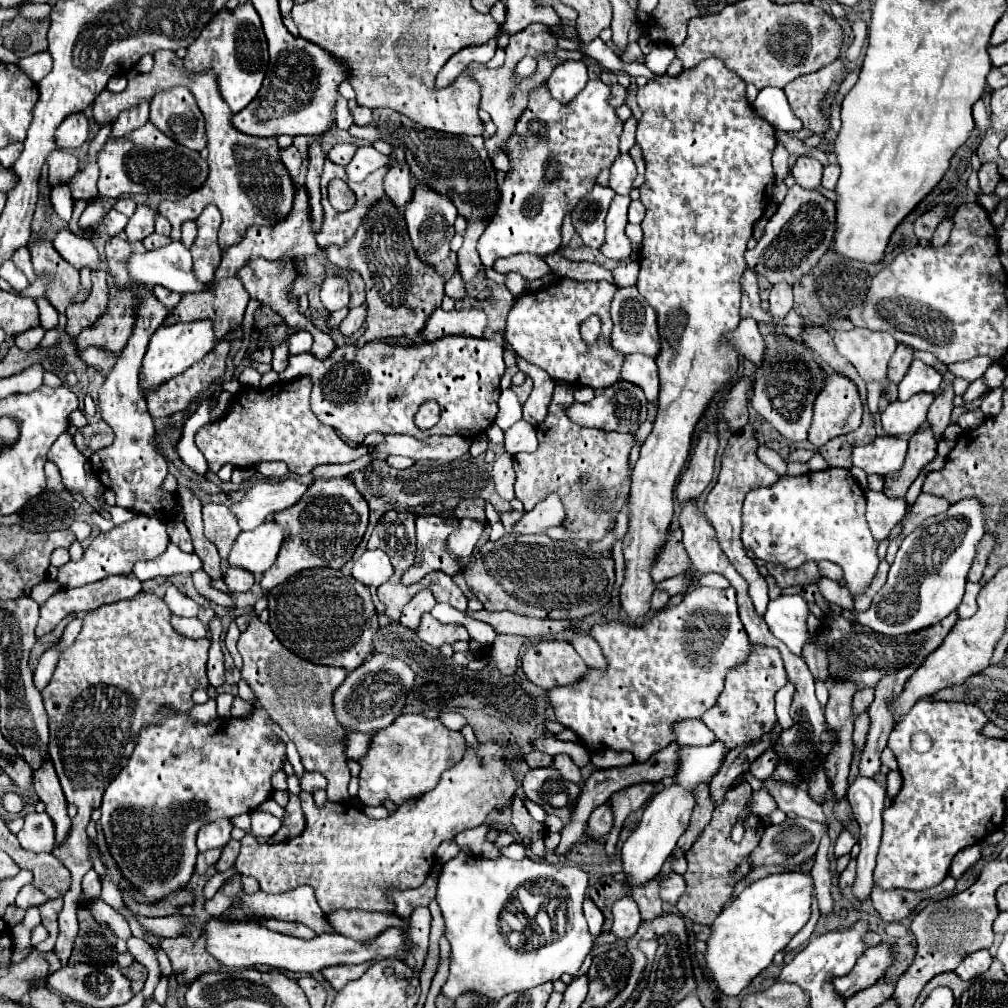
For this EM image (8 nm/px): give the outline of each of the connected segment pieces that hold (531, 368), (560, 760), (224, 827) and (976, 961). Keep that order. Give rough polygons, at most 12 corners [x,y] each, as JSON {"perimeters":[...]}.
{"perimeters":[[[516,356],[533,379],[523,419],[537,425],[547,417],[556,383],[539,367]],[[555,755],[553,767],[573,781],[581,781],[579,767],[569,759],[569,755]],[[227,819],[203,825],[199,851],[225,847],[233,825]],[[987,949],[967,955],[955,969],[961,979],[973,979],[989,969]]]}

